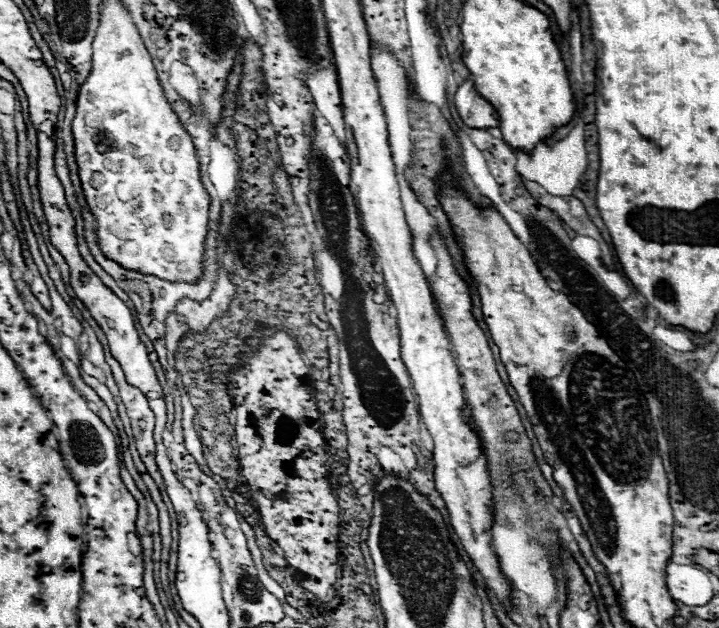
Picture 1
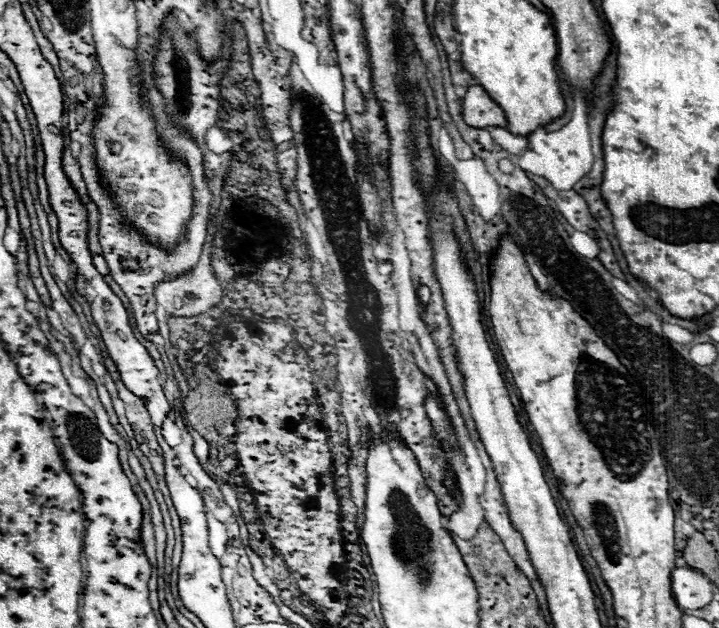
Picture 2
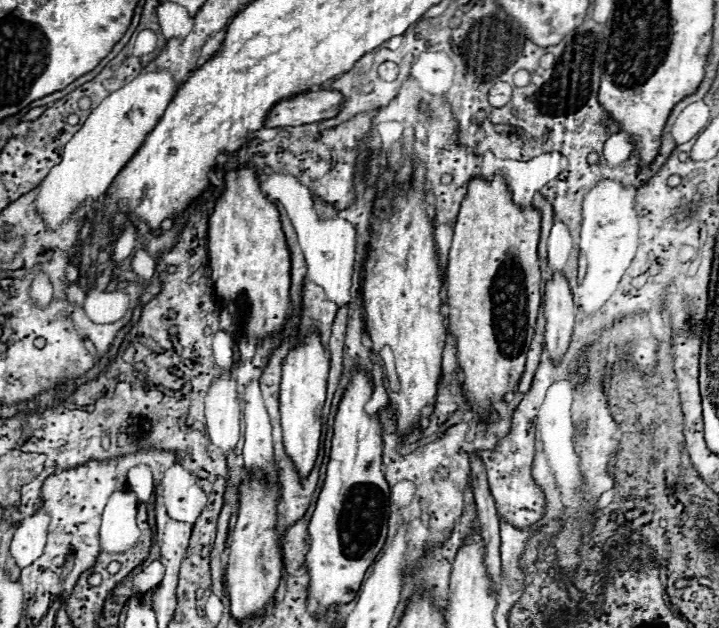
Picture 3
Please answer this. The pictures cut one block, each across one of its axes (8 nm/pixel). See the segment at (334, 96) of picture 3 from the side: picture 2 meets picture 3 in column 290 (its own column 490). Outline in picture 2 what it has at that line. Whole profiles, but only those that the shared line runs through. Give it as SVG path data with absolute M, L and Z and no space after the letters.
M472 86L464 98L464 120L474 128L488 128L488 126L506 126L504 110L486 94L482 86Z

